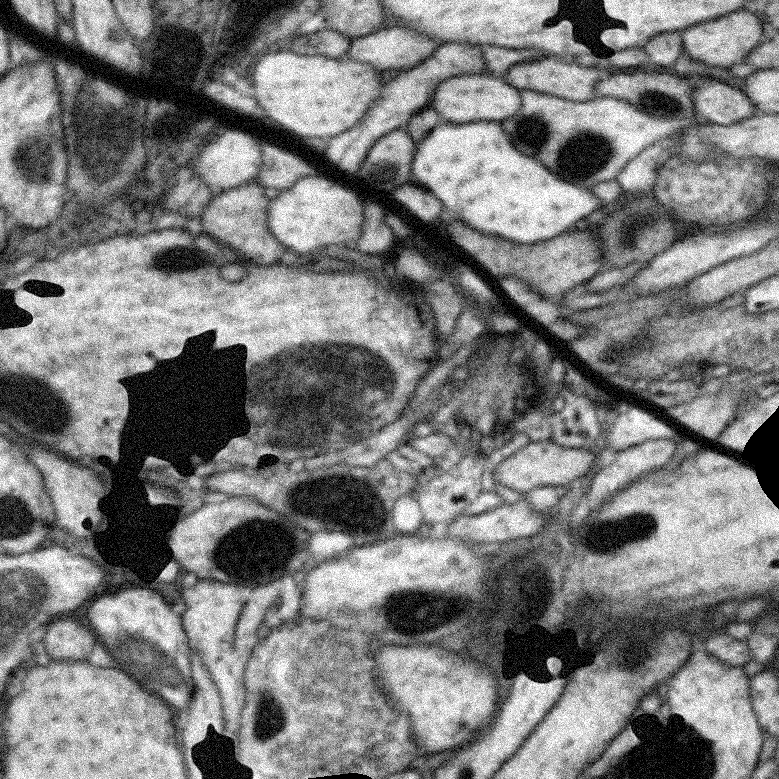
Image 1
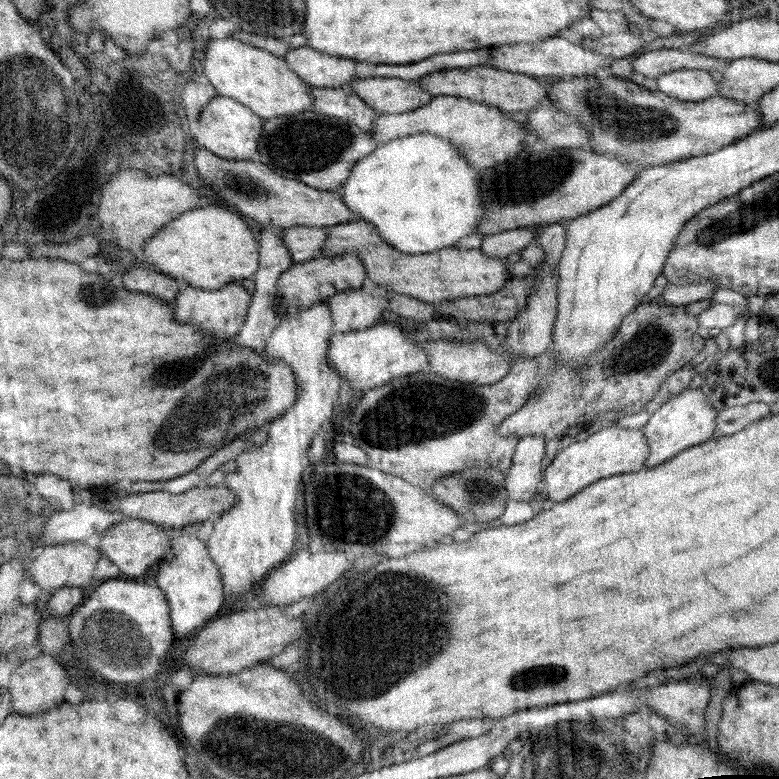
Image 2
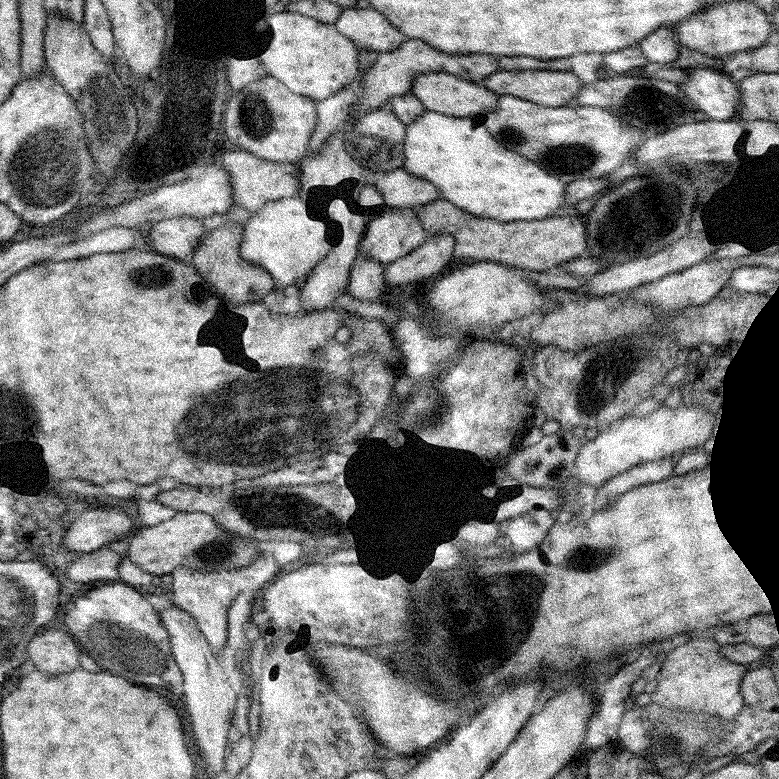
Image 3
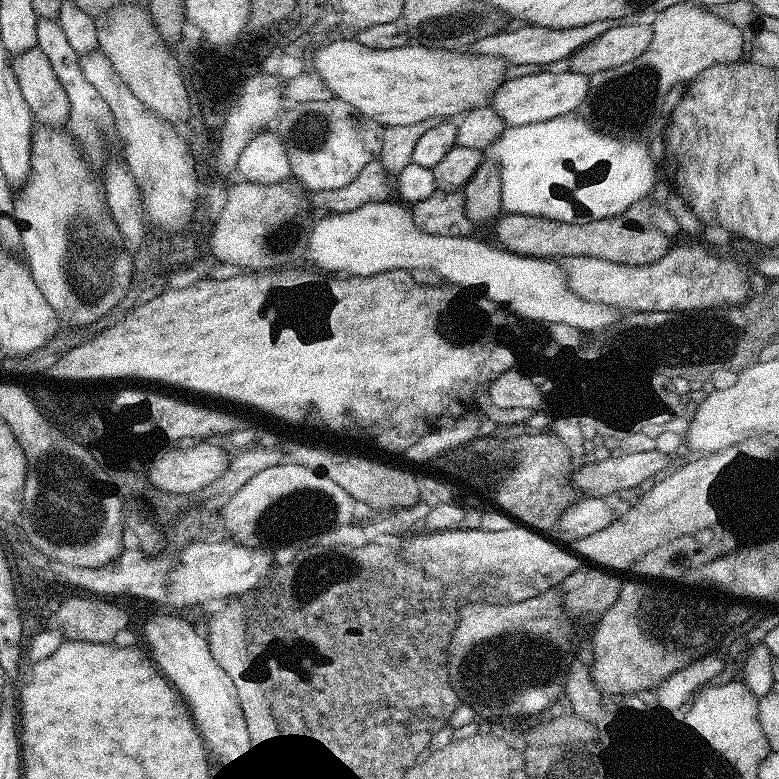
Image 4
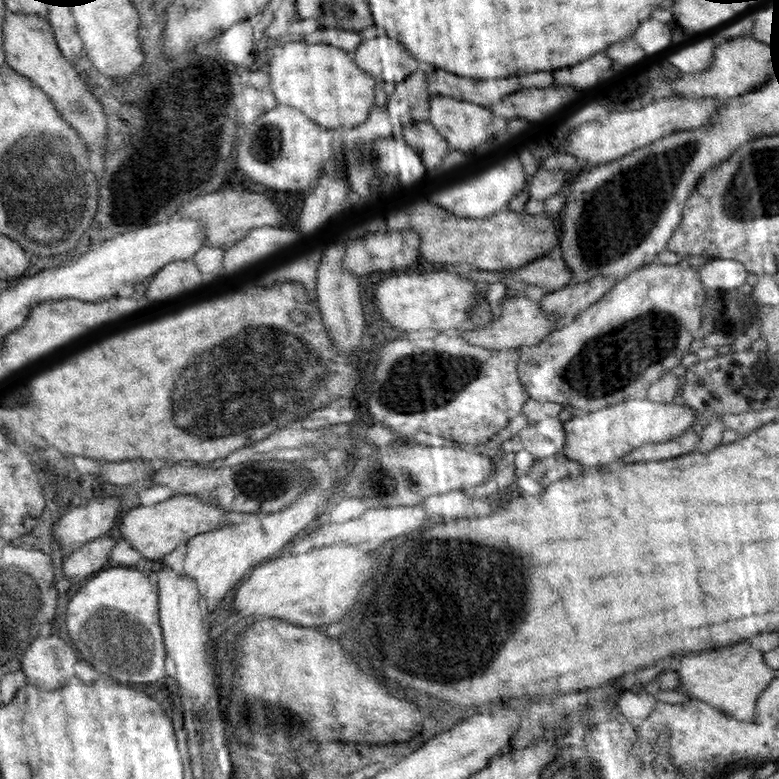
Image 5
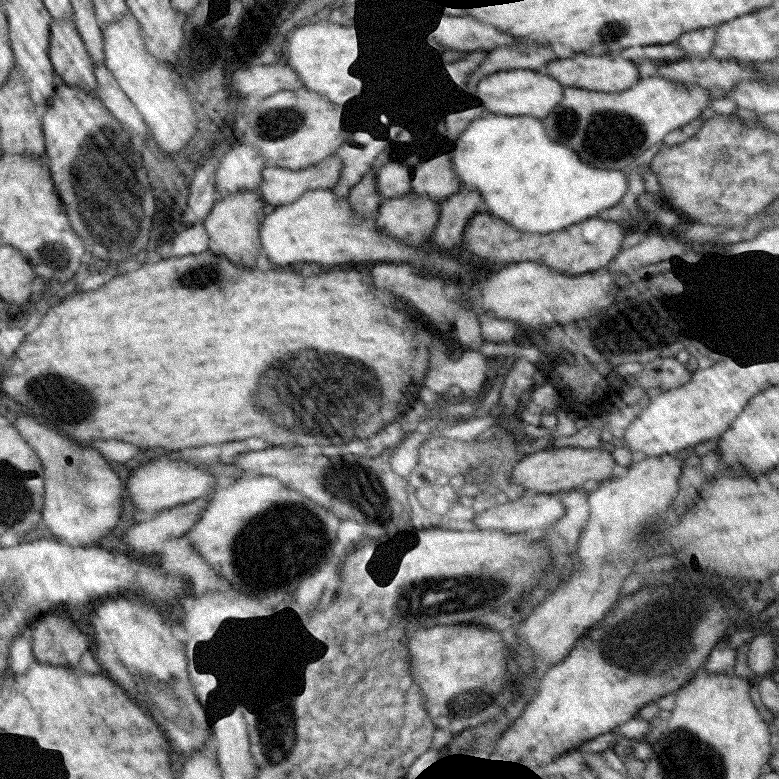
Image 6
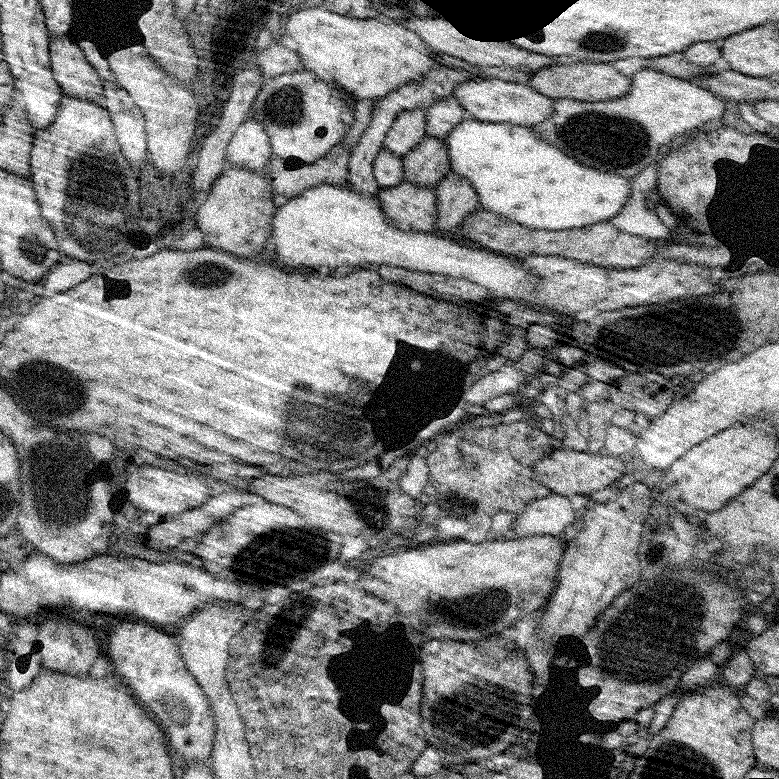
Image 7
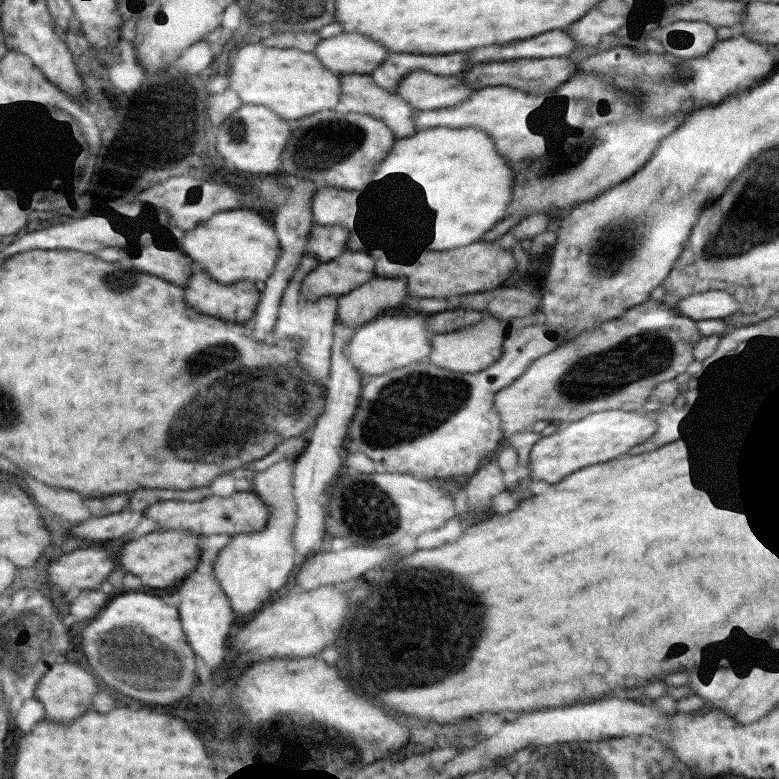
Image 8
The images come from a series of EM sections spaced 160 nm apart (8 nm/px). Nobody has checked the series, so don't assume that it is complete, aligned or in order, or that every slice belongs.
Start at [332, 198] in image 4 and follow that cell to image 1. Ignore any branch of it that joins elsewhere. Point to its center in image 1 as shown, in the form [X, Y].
[281, 165]

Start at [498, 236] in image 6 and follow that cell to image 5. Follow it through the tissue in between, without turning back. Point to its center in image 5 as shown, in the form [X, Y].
[509, 241]

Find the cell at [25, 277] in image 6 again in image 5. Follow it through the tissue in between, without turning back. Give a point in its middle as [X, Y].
[7, 258]

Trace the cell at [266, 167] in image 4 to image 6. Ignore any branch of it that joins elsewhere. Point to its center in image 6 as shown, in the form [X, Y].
[239, 171]

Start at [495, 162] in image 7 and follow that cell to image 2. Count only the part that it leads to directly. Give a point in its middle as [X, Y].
[417, 193]

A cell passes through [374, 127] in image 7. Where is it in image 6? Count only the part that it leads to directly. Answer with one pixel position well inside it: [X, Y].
[363, 154]

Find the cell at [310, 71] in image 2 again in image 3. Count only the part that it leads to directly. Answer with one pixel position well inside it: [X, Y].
[367, 29]

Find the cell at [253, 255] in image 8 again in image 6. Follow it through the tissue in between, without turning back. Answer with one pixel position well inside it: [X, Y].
[317, 229]

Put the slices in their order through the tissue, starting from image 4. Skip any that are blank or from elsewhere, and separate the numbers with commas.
4, 7, 6, 1, 3, 5, 8, 2

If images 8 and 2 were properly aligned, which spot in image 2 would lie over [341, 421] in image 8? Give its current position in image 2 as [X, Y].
[345, 414]

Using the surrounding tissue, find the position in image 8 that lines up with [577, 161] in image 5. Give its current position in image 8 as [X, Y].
[587, 182]

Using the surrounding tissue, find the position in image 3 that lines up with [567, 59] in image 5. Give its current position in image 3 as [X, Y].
[543, 51]

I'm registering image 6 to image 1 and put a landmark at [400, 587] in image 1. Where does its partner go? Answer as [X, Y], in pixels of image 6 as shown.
[402, 582]

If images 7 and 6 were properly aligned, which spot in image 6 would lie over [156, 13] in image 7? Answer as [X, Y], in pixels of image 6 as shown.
[163, 29]

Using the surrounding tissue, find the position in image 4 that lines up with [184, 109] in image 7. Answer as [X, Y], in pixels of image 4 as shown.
[169, 124]

